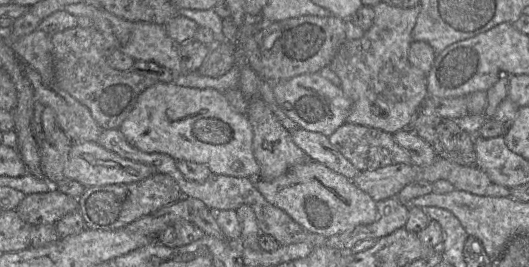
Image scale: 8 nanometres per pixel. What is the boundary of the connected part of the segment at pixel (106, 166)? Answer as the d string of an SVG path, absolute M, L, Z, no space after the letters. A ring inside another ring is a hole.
M74 142L64 167L64 176L83 186L104 186L110 184L128 184L146 179L156 173L153 166L138 163L109 151L97 142Z

